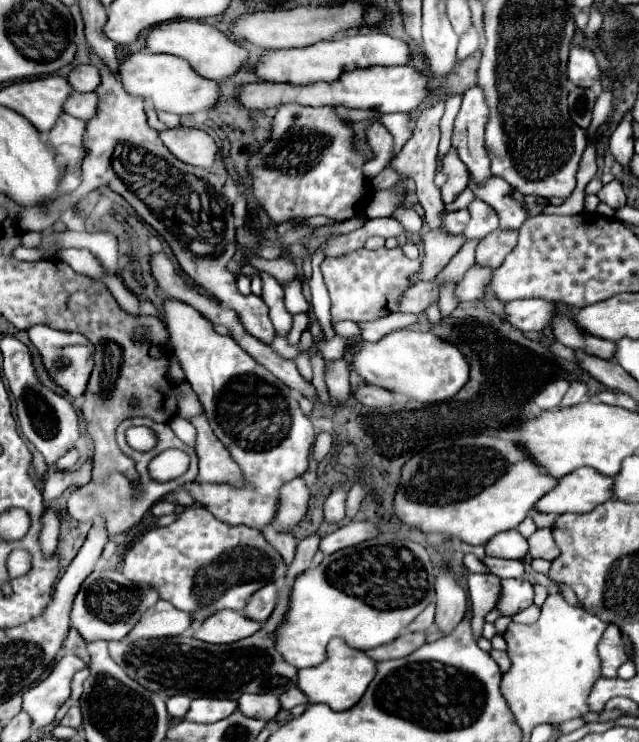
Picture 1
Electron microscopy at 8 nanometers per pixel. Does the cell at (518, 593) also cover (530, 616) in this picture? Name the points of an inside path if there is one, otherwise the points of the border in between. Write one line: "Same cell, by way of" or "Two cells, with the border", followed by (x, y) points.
Two cells, with the border (512, 618), (516, 614), (518, 614), (518, 612), (525, 610), (526, 608), (528, 608), (528, 606), (531, 606), (533, 603)

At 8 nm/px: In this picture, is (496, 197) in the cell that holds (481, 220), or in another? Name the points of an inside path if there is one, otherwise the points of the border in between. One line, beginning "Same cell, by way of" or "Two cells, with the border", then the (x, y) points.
Two cells, with the border (475, 198), (483, 200), (484, 202), (486, 202), (486, 204), (489, 204), (496, 211), (496, 214), (499, 218), (499, 229)

